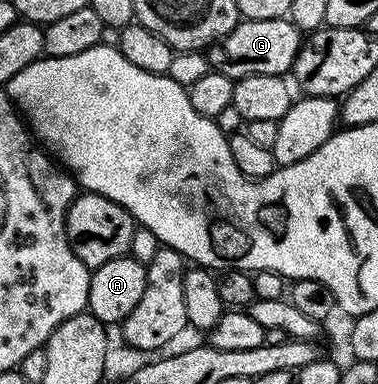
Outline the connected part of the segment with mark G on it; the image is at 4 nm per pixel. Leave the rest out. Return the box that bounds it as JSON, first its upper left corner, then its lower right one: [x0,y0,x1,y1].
[208,19,302,79]

